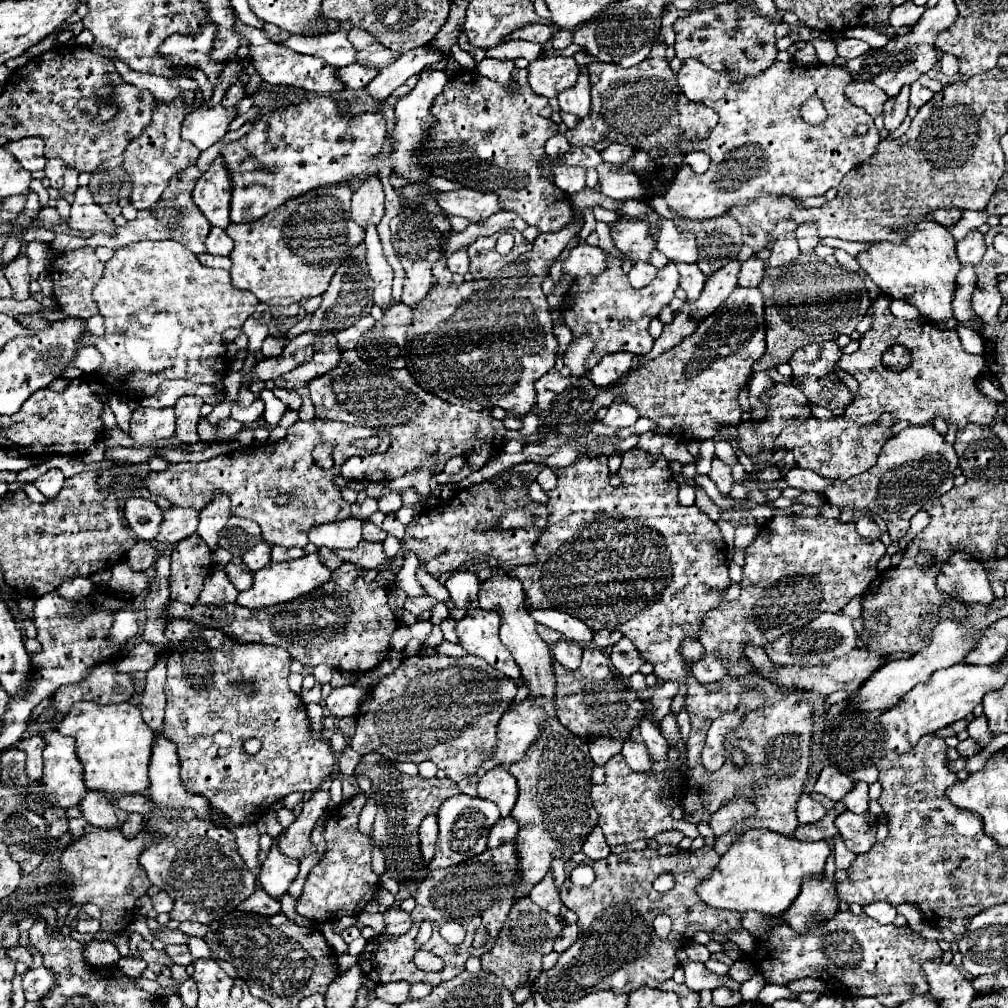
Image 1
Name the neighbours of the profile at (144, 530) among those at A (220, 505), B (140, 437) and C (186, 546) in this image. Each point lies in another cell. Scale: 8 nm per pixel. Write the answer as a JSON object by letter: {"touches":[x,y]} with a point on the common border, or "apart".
{"A":"apart","B":"apart","C":"apart"}

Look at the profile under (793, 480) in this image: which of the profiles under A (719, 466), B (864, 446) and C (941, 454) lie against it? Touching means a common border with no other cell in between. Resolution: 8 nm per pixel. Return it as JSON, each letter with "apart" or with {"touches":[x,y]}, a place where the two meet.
{"A":"apart","B":{"touches":[816,472]},"C":{"touches":[828,486]}}

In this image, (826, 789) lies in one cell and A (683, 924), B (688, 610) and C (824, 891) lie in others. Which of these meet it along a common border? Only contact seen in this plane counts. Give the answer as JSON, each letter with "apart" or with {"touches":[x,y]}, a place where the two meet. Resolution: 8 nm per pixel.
{"A":"apart","B":"apart","C":"apart"}

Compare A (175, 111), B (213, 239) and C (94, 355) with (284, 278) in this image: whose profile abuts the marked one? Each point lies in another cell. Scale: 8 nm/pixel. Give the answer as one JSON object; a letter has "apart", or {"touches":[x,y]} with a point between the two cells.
{"A":"apart","B":{"touches":[231,240]},"C":"apart"}

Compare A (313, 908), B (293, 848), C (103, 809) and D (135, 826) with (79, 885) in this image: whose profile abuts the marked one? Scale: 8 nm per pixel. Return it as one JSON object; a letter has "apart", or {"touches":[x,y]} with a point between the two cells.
{"A":"apart","B":"apart","C":{"touches":[103,828]},"D":{"touches":[128,838]}}

